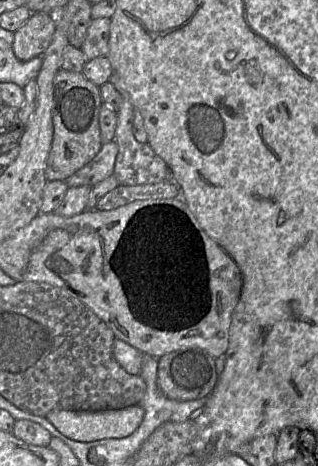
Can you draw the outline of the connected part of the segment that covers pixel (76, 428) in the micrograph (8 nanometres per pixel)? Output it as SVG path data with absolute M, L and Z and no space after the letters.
M141 405L104 411L52 410L45 417L58 431L78 442L125 438L144 418Z

